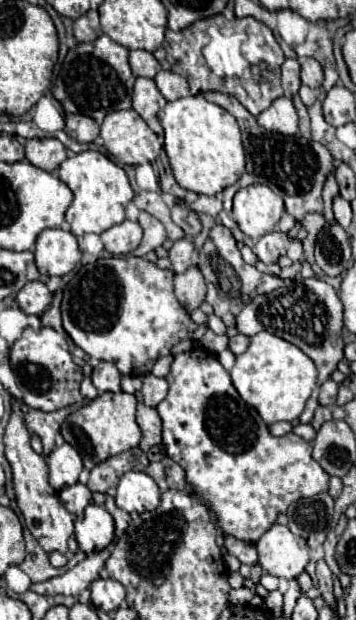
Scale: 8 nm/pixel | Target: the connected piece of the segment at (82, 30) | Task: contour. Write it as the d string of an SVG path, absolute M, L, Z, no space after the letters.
M80 16L74 22L74 36L78 42L94 42L94 38L98 38L98 32L90 26L88 16Z

